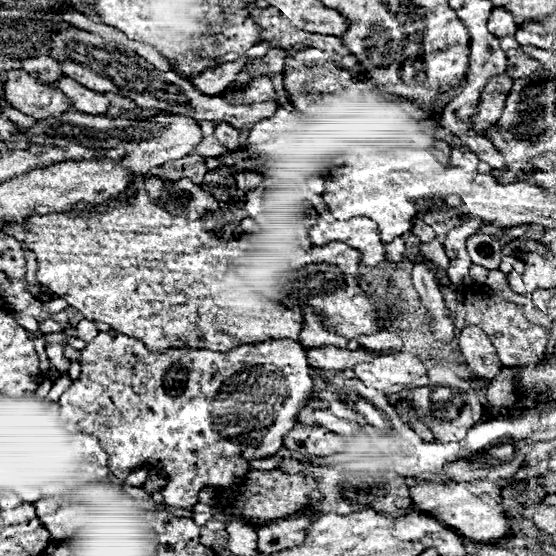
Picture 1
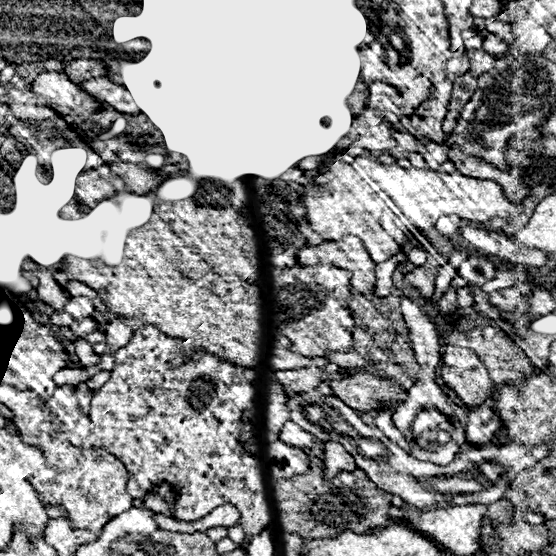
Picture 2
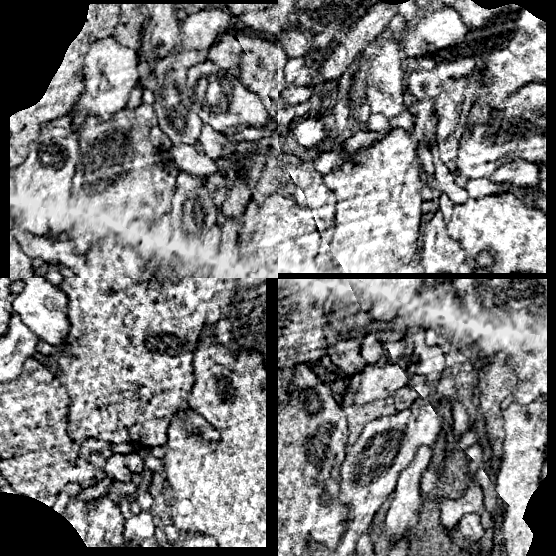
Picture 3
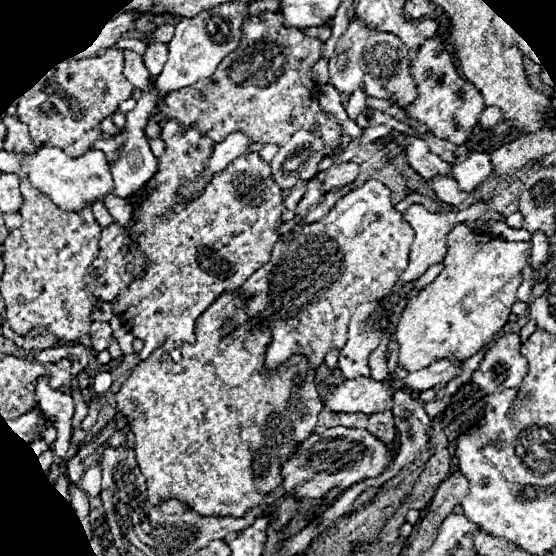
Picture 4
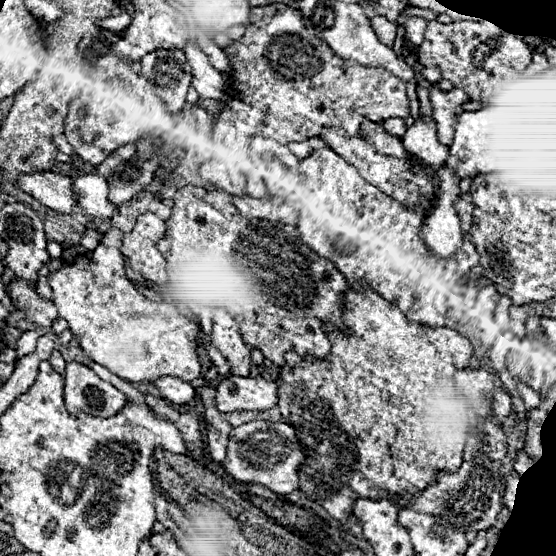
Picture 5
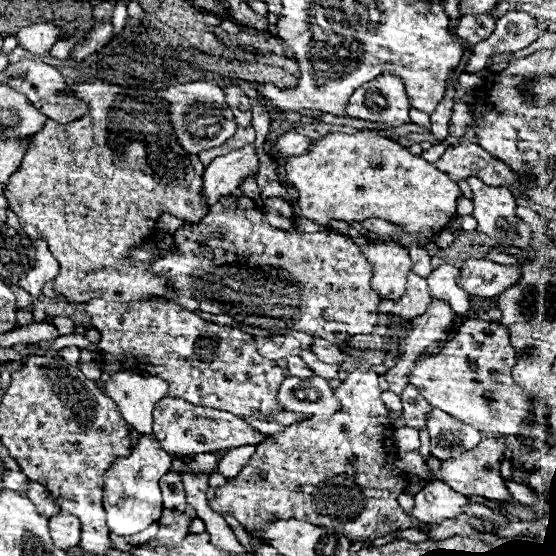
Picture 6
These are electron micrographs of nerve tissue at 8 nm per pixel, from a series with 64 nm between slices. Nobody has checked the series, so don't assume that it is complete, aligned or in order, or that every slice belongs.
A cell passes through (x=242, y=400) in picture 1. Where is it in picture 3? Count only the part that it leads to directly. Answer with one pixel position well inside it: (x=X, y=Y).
(x=136, y=316)

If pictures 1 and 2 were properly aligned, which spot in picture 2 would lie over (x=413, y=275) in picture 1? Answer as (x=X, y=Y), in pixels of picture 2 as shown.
(x=399, y=297)

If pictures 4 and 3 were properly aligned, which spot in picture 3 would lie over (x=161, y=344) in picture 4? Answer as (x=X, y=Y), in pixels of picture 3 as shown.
(x=177, y=442)

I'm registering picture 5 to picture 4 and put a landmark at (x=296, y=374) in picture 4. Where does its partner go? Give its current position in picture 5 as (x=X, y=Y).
(x=294, y=360)

